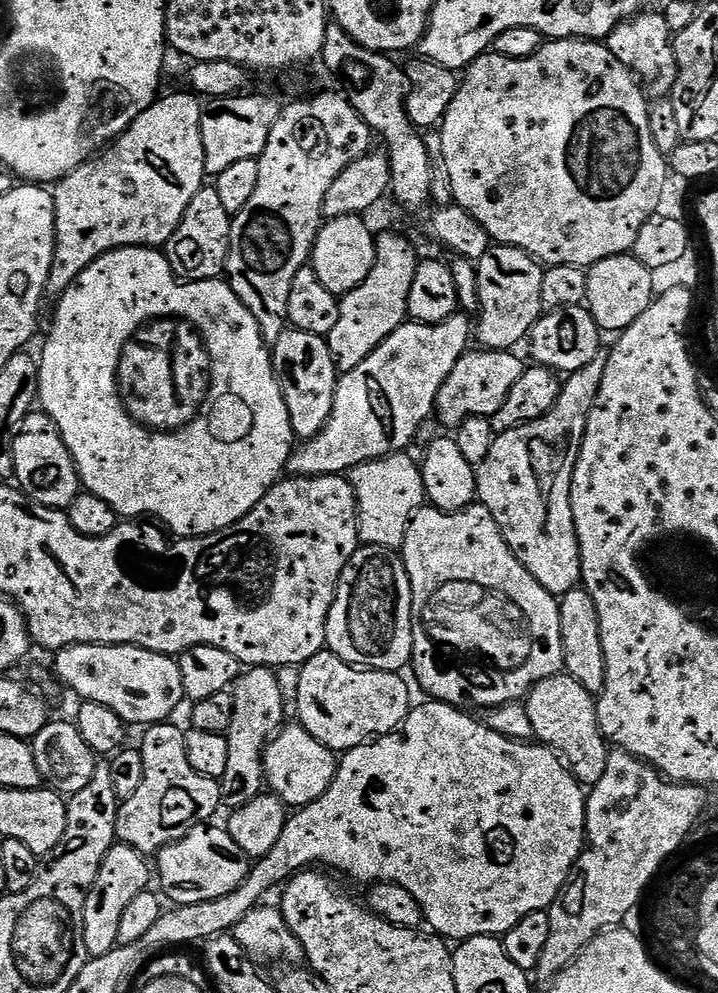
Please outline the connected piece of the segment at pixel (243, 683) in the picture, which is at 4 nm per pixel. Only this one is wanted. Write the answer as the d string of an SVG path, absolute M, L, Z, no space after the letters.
M263 666L249 667L232 685L230 691L234 698L234 718L230 718L226 733L230 746L226 774L222 774L219 782L223 807L235 810L246 806L246 802L258 798L265 791L264 748L285 723L286 701L280 692L276 672Z

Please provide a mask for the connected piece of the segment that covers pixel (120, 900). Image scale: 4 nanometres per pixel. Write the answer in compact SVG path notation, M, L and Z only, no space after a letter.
M119 842L113 844L106 854L102 866L98 870L98 878L94 878L94 886L86 898L84 911L84 929L82 938L86 942L89 957L110 954L112 948L118 945L118 925L126 906L138 898L149 887L148 879L153 879L154 872L146 861L145 853L134 850Z

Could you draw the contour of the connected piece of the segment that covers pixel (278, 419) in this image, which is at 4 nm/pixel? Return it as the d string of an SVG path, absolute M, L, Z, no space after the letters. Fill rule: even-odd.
M116 248L112 252L102 254L93 262L93 264L86 266L86 270L82 270L82 274L78 274L76 281L74 281L67 290L59 293L57 300L60 301L57 302L56 313L52 316L52 329L49 330L48 337L44 340L44 349L42 349L41 352L38 352L38 363L40 365L40 395L38 397L38 404L43 412L58 426L58 430L62 434L62 442L66 442L66 446L70 450L70 454L76 463L76 469L80 475L81 485L98 498L102 498L102 502L110 502L110 506L121 517L144 518L140 516L157 516L157 518L165 524L163 527L167 529L169 533L175 534L180 538L205 536L211 532L217 532L223 528L230 527L231 524L237 524L243 516L250 514L250 510L254 510L254 506L258 506L258 502L262 502L262 498L276 485L277 480L285 475L288 467L288 459L291 458L294 451L294 437L292 434L292 427L290 426L290 414L286 410L286 402L284 401L284 395L280 389L280 381L277 380L275 372L272 371L272 358L269 349L266 347L264 339L262 338L262 334L260 333L258 322L254 322L254 314L250 314L250 310L246 310L246 306L242 306L242 302L234 294L234 290L229 286L227 279L217 278L215 280L189 280L187 282L181 282L176 273L173 272L168 257L163 251L155 248ZM175 319L185 320L186 323L193 324L193 326L200 331L201 338L208 340L208 348L203 344L201 338L194 332L189 334L187 340L187 338L176 329ZM191 364L196 368L200 368L200 388L204 392L208 391L208 397L205 398L204 405L201 406L200 413L196 416L197 425L192 424L191 418L184 413L188 408L188 404L184 399L191 394L191 386L188 384L176 385L176 380L188 380L191 378Z

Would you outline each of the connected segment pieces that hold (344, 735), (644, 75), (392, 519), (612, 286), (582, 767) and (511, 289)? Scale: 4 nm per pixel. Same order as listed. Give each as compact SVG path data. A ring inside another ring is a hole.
M327 650L314 654L299 670L294 701L298 723L337 754L396 731L414 704L403 675L357 668Z
M641 11L631 16L629 20L622 20L606 41L610 54L631 70L632 75L640 81L649 101L666 100L671 97L672 87L676 85L680 61L676 58L673 44L674 34L666 22L663 11Z
M395 452L393 456L359 464L352 469L350 479L358 502L361 541L393 550L403 549L404 535L412 515L426 500L420 464L412 461L404 452Z
M611 256L602 258L602 262L587 269L586 307L594 318L601 333L619 334L625 332L630 325L651 306L654 299L652 292L653 269L642 266L635 256Z
M567 674L546 678L528 691L526 707L530 714L530 726L534 726L535 739L559 753L581 785L596 784L598 778L606 774L610 745L598 726L596 696L588 692L586 686L578 686L578 682Z
M493 246L486 254L482 254L480 260L475 261L476 277L478 278L478 298L480 307L478 317L474 324L474 336L481 340L483 347L488 350L512 350L520 339L527 337L532 331L532 327L540 321L542 313L545 311L542 302L542 278L545 269L539 260L530 254L526 254L520 248L509 248L507 246Z

